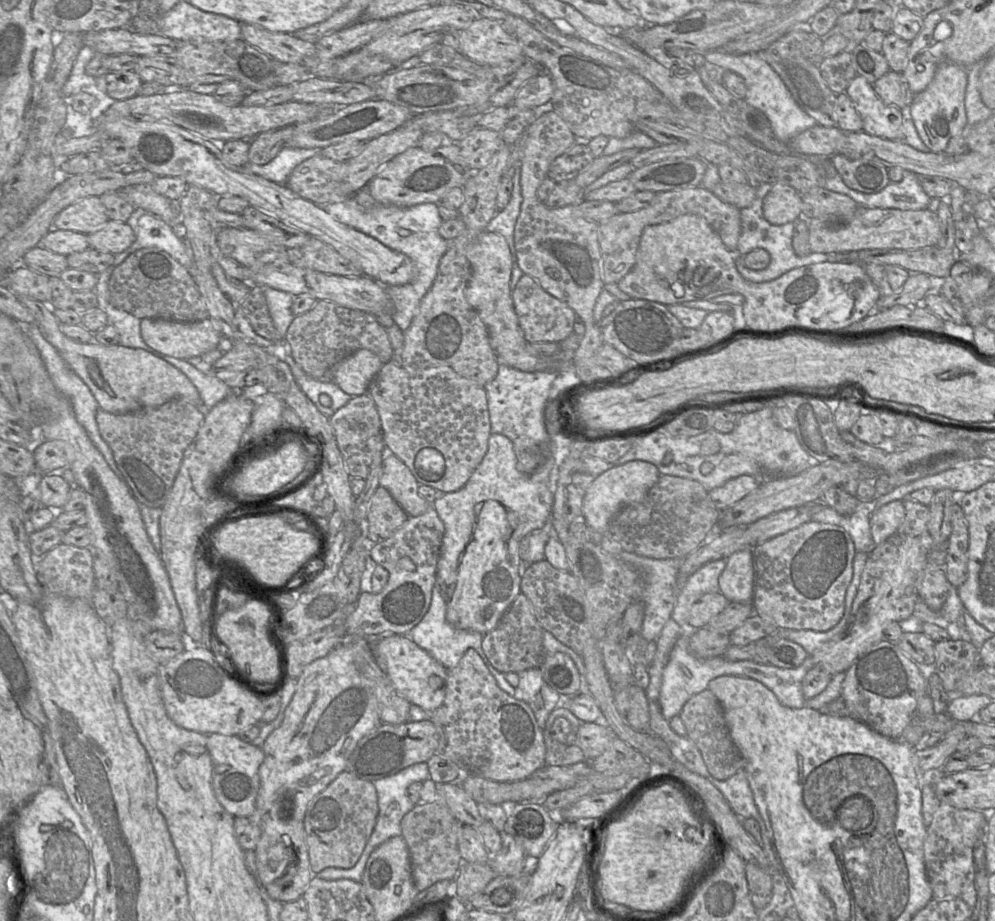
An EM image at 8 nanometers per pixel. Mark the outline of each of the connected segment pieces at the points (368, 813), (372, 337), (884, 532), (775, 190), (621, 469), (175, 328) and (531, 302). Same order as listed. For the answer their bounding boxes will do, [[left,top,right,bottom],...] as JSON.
[[304,772,378,875],[285,300,394,380],[870,500,905,546],[763,182,802,225],[582,460,660,533],[140,318,222,359],[512,274,575,343]]

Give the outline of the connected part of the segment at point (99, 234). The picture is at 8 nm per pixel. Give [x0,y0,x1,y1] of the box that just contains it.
[88,220,135,255]

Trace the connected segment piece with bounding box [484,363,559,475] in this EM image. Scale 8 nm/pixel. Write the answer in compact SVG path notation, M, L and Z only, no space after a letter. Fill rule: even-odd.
M499 363L496 376L485 385L491 432L509 438L517 459L517 469L532 474L543 462L549 435L544 426L543 410L557 370L525 372Z

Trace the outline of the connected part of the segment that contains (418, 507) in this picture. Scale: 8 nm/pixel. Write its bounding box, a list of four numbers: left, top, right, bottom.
[379,452,431,517]

